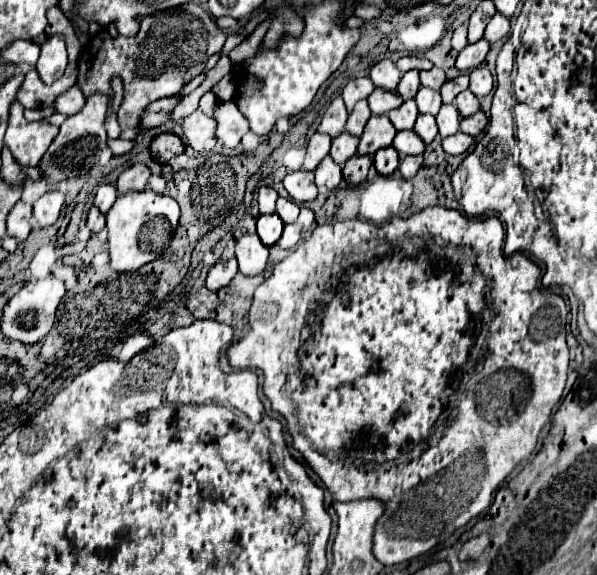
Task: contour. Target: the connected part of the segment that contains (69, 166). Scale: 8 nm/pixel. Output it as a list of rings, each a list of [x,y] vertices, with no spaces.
[[[104,98],[86,100],[86,106],[78,114],[70,116],[60,126],[60,132],[52,140],[52,146],[48,148],[48,152],[40,160],[38,170],[40,170],[42,178],[52,178],[52,180],[60,182],[60,180],[68,180],[68,178],[76,178],[80,174],[86,174],[96,164],[98,154],[108,148],[106,146],[108,136],[106,136],[106,128],[104,128],[104,118],[106,118]]]

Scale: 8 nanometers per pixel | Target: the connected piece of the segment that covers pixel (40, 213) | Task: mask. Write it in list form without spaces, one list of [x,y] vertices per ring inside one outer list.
[[[46,192],[40,200],[34,202],[34,218],[38,226],[50,226],[58,220],[60,210],[64,206],[64,194],[62,192]]]

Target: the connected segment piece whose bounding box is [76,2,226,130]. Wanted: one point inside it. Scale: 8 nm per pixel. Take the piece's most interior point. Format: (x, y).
(172, 46)

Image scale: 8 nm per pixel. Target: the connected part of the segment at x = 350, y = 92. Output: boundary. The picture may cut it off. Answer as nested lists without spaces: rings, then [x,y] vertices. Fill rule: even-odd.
[[[356,78],[356,80],[350,80],[344,90],[342,90],[342,98],[344,98],[344,104],[348,110],[352,110],[356,106],[358,100],[364,100],[372,94],[374,90],[374,82],[370,78]]]

